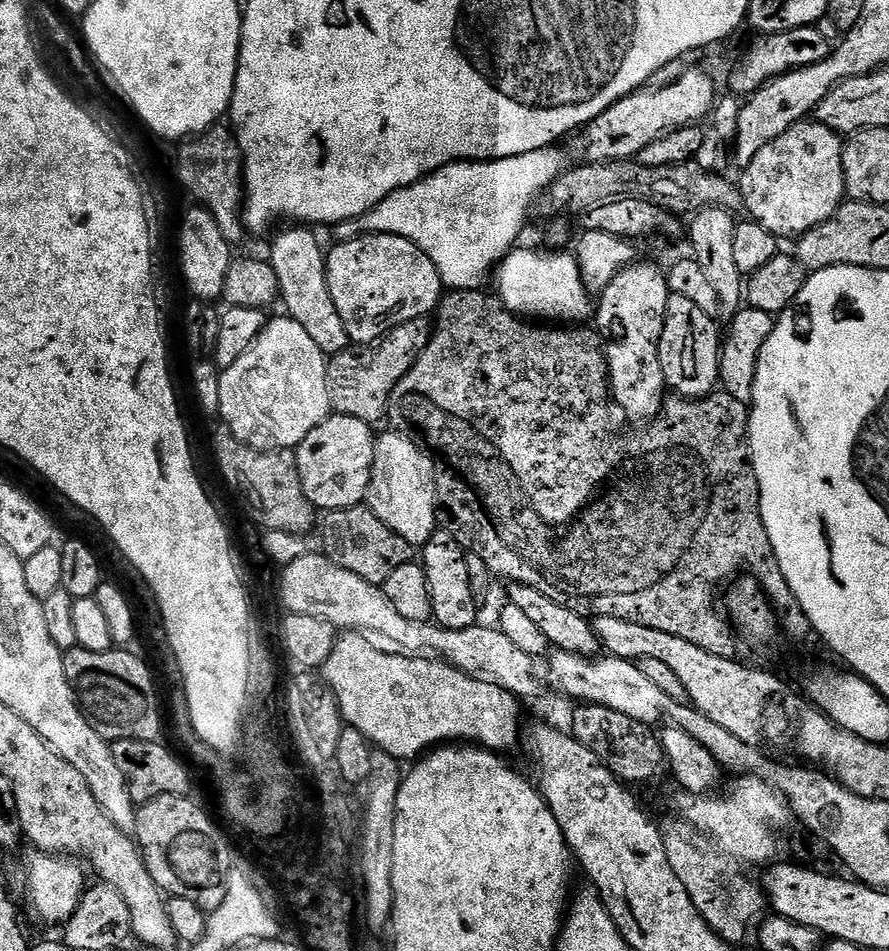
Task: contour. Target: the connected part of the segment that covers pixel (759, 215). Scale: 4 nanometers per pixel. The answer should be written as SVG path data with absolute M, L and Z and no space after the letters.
M815 118L801 120L799 124L790 126L786 134L778 134L774 142L762 146L762 150L754 154L751 167L752 169L745 171L741 175L745 176L738 180L739 190L744 195L744 208L752 211L751 219L755 223L761 224L778 238L803 236L814 226L826 222L826 218L833 216L840 209L840 205L845 203L844 144L841 133L827 128Z

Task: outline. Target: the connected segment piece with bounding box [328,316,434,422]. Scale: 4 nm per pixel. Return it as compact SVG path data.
M419 316L393 328L387 336L371 344L349 346L335 353L328 360L328 382L335 411L342 416L377 422L384 420L388 399L394 386L412 369L414 362L432 341L434 328L428 316Z

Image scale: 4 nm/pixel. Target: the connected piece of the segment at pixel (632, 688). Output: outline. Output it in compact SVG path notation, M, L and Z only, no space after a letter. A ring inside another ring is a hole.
M559 650L553 651L547 660L548 680L553 684L552 688L564 698L573 696L574 699L580 700L576 702L601 704L604 708L614 710L618 714L626 714L634 718L641 726L648 724L646 700L655 699L660 690L650 678L642 674L636 662L607 654L599 658L589 658L577 652Z

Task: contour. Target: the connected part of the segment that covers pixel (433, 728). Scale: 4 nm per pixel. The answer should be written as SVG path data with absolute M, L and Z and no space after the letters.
M364 634L341 635L328 655L326 684L334 690L345 725L357 728L379 751L390 754L395 760L407 762L415 761L429 750L449 742L475 742L497 754L507 753L507 748L515 746L520 736L520 726L516 722L518 700L508 689L481 680L479 676L443 659L423 654L401 654L396 650L384 653L383 647L375 648L371 642Z

